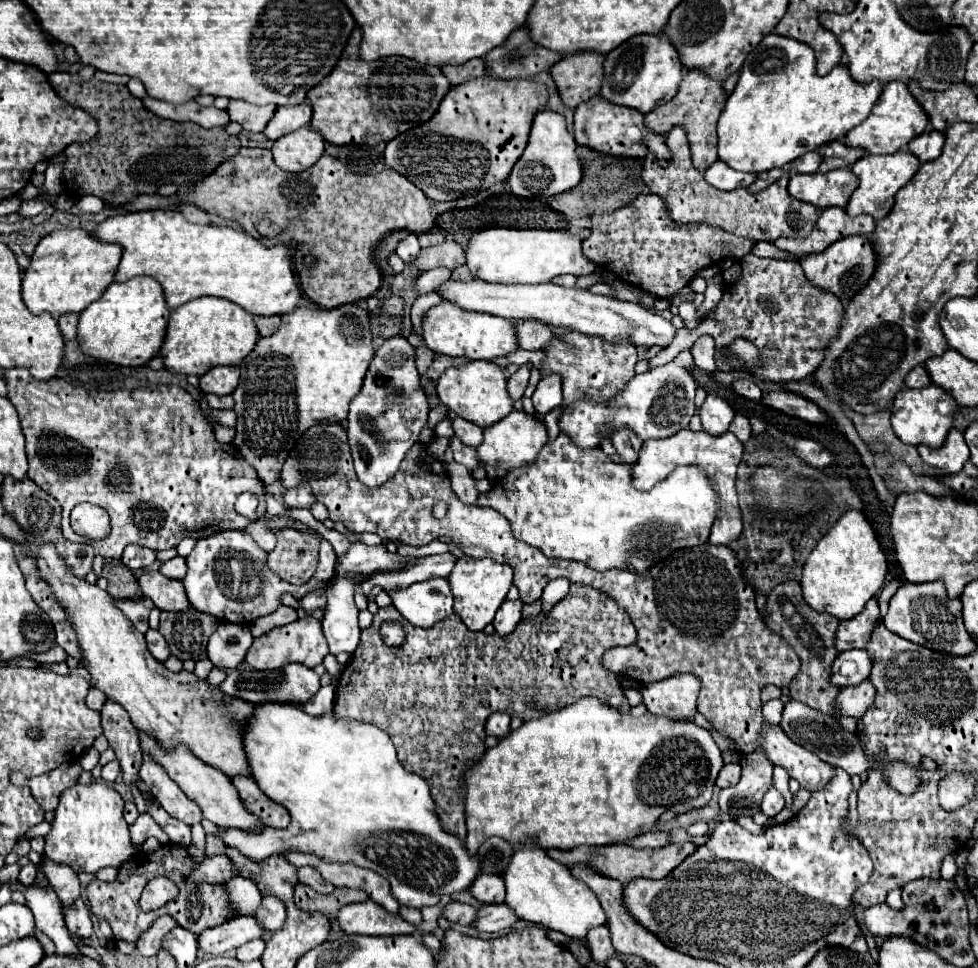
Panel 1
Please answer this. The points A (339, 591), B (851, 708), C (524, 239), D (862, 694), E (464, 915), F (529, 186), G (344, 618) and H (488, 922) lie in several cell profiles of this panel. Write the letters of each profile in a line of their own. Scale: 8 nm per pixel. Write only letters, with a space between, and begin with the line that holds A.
A G
B D
C
E
F
H

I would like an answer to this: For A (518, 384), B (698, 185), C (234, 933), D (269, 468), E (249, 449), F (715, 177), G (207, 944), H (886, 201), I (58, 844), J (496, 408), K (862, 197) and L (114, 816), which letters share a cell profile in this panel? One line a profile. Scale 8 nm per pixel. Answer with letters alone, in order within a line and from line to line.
A
B
C G
D E
F
H K
I L
J

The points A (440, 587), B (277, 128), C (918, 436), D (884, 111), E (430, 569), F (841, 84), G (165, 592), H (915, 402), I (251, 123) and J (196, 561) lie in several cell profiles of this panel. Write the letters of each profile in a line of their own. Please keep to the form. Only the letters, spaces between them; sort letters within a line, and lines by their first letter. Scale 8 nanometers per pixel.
A
B
C H
D
E
F
G
I
J

